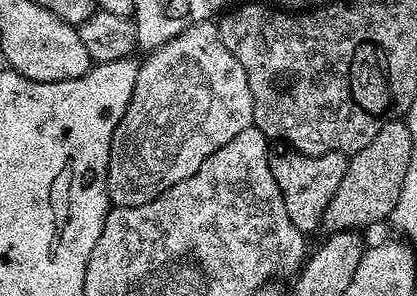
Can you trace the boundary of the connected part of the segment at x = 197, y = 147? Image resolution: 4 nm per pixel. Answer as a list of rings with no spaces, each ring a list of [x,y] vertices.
[[[204,22],[189,26],[177,38],[154,49],[147,61],[139,64],[137,82],[133,88],[133,98],[113,130],[109,150],[109,174],[107,175],[107,199],[114,207],[132,208],[141,206],[157,198],[169,186],[185,182],[225,142],[233,142],[241,130],[252,127],[253,94],[249,90],[249,78],[237,62],[237,58],[221,42],[219,25]]]

